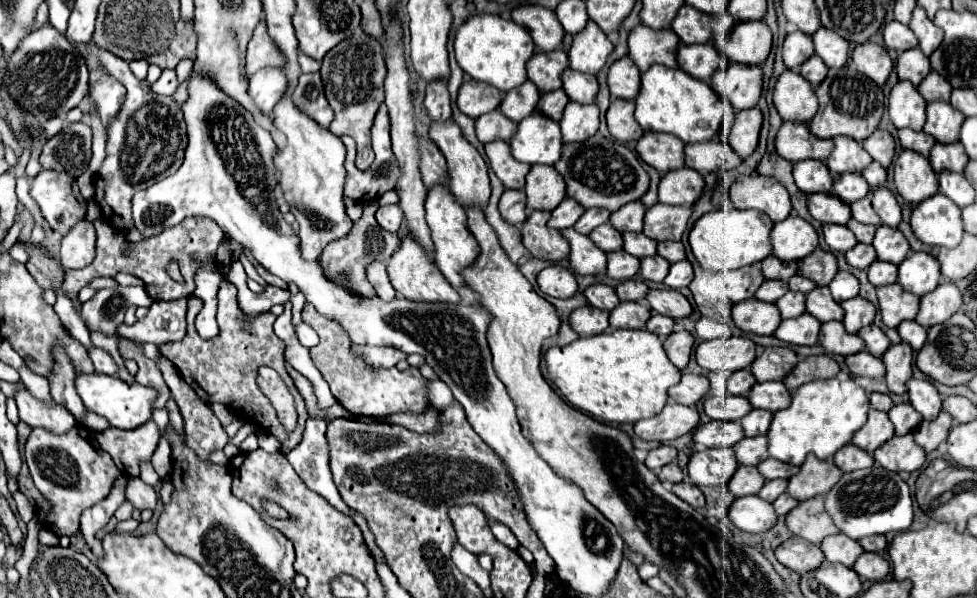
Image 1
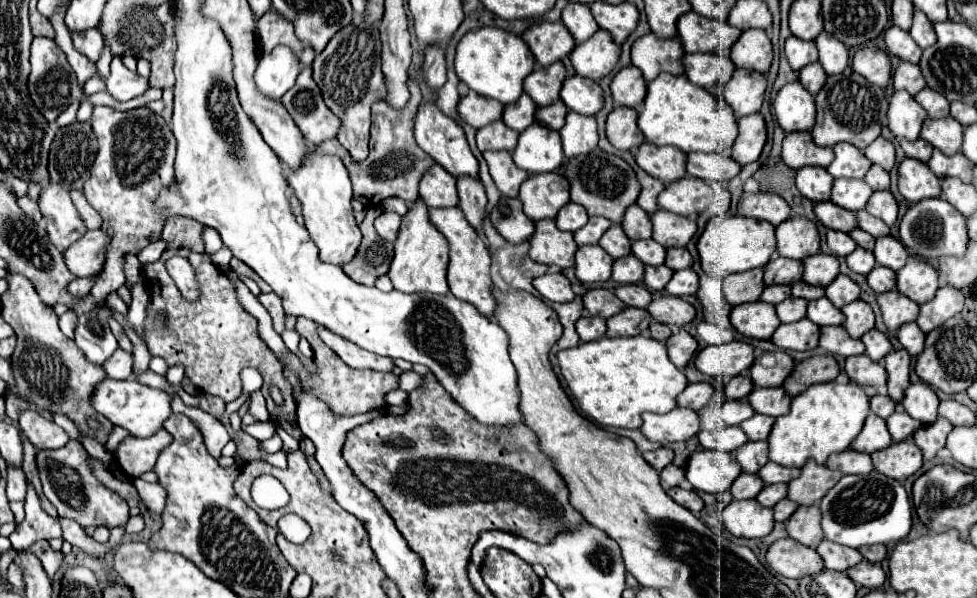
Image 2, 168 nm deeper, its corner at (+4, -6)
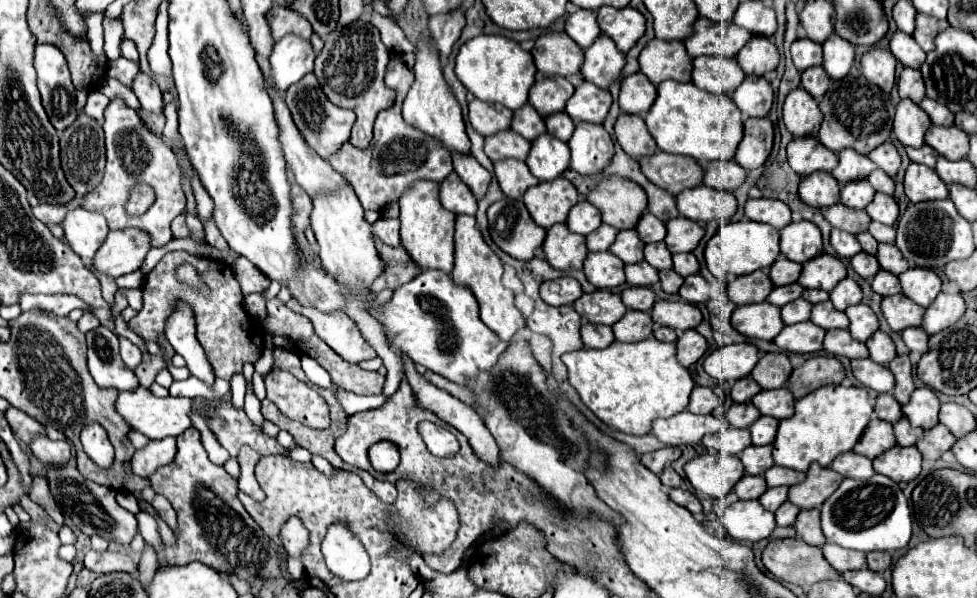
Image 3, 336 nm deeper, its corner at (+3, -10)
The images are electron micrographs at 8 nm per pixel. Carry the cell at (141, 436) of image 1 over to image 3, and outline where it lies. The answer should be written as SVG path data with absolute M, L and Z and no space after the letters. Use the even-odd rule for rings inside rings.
M176 438L150 440L142 450L136 450L132 456L132 472L136 476L148 478L158 466L170 464L176 454Z

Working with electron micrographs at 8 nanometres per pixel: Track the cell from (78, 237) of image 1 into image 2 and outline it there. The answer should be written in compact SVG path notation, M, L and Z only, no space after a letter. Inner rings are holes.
M89 230L79 242L71 244L65 254L65 264L77 276L97 276L105 266L107 246L111 244L111 236L103 230Z

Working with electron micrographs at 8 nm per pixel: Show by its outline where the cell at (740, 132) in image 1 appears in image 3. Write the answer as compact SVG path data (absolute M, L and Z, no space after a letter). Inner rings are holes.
M750 118L744 122L744 138L736 150L734 162L738 162L746 170L760 168L770 150L774 140L774 128L770 118Z

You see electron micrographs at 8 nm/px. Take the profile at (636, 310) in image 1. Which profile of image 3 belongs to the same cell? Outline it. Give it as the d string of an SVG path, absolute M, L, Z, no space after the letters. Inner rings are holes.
M628 310L614 326L614 336L618 342L640 342L652 336L652 318L640 310Z

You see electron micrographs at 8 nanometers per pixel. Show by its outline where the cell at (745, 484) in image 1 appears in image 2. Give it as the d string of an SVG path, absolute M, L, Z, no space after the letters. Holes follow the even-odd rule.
M739 474L739 480L731 486L731 494L735 500L745 500L745 498L755 498L763 490L765 482L757 474Z

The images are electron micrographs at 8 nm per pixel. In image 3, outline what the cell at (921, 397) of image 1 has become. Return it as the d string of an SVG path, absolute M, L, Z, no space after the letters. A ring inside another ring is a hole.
M916 388L908 404L902 406L904 416L910 420L912 426L918 428L934 428L938 424L938 408L940 402L932 388Z

